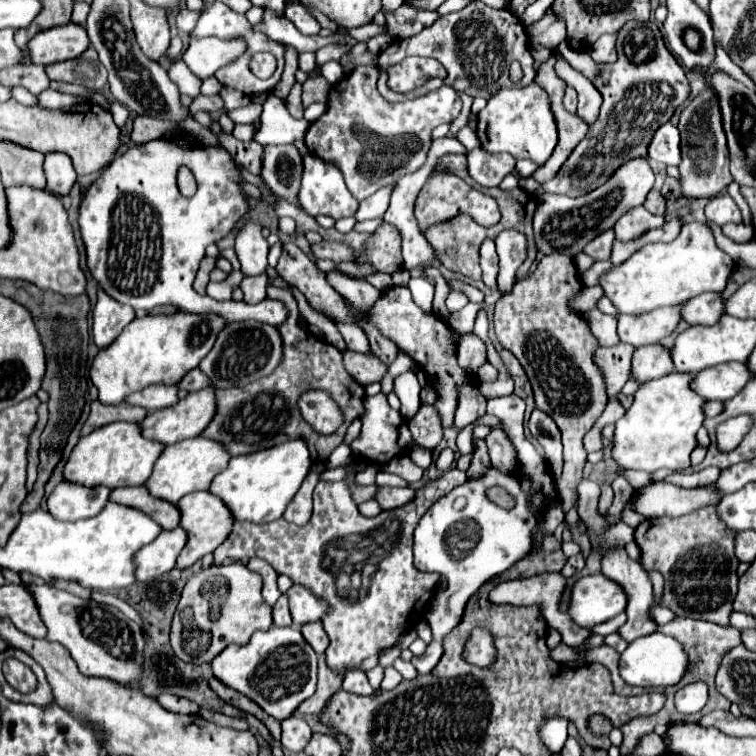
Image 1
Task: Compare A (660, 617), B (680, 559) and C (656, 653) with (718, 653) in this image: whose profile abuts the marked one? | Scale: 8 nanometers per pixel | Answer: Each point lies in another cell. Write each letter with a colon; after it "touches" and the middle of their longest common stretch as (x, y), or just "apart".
A: touches (667, 622)
B: touches (703, 620)
C: touches (684, 652)

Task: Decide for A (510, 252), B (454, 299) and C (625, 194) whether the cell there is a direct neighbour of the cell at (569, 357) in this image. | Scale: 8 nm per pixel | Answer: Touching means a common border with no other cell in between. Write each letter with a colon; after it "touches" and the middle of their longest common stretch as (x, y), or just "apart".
A: touches (511, 290)
B: apart
C: touches (559, 252)

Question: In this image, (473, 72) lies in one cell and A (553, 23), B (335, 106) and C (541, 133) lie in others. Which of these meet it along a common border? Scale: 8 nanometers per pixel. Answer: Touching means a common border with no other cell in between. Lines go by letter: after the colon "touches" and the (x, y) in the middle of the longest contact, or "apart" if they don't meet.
A: touches (527, 35)
B: touches (438, 88)
C: touches (499, 90)

